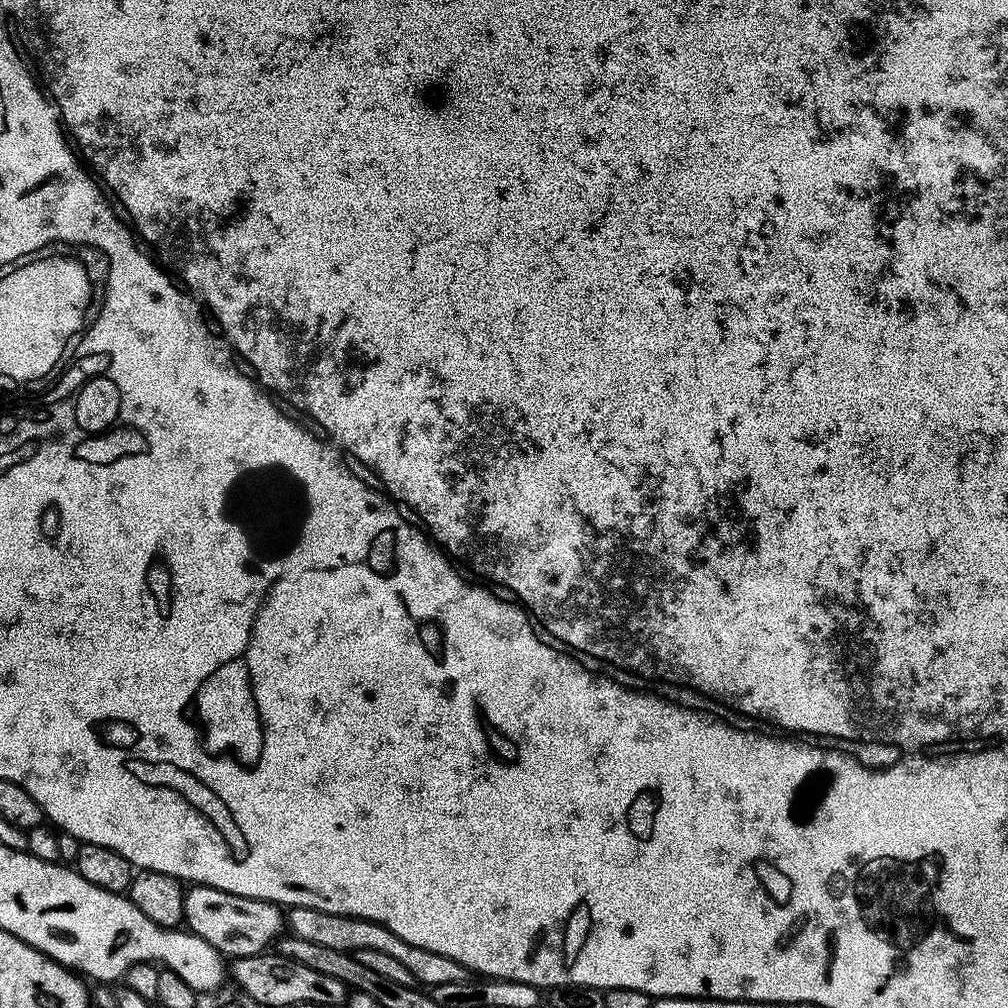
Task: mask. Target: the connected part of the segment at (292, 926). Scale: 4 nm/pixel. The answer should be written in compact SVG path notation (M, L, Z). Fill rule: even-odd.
M306 906L289 907L286 912L286 928L298 938L306 938L306 942L314 942L318 946L330 946L330 950L342 950L355 954L358 950L378 950L382 954L390 954L390 958L398 958L410 974L414 974L416 984L429 989L446 986L446 982L462 982L468 980L470 973L454 958L446 958L446 954L434 954L434 950L422 950L422 946L410 946L410 942L402 942L398 934L386 930L384 924L373 920L363 920L353 916L326 914L322 910L314 910Z

